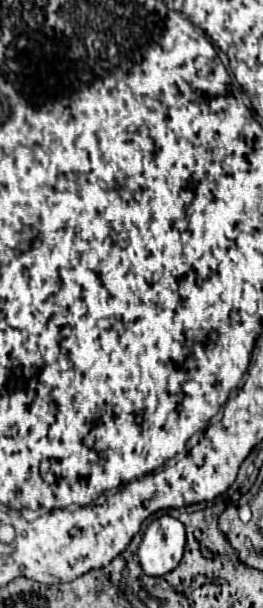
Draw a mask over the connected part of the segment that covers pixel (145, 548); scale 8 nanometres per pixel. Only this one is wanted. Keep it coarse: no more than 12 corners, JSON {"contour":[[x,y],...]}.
{"contour":[[148,525],[138,547],[144,573],[162,577],[182,559],[184,525]]}

